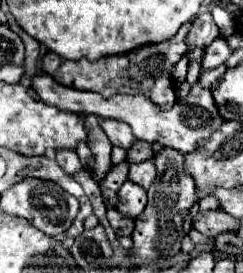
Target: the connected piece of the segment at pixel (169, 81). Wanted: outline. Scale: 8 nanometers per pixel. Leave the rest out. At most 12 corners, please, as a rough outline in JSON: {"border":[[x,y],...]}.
{"border":[[185,23],[167,41],[129,53],[69,61],[43,69],[57,83],[145,95],[161,109],[177,101],[173,69],[187,53]]}

